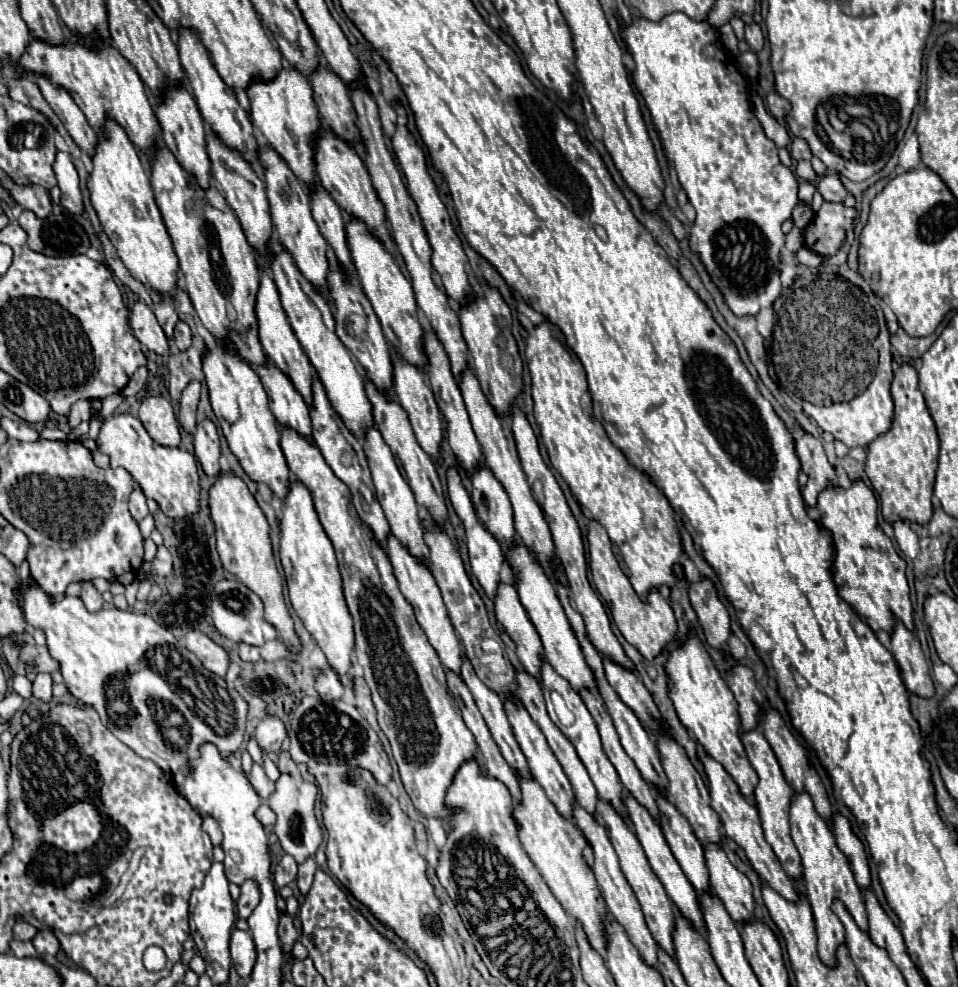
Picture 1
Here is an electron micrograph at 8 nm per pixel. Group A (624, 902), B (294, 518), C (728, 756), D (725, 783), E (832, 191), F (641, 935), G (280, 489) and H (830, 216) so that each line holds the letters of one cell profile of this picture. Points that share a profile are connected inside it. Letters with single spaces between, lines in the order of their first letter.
A F
B
C
D
E
G
H

